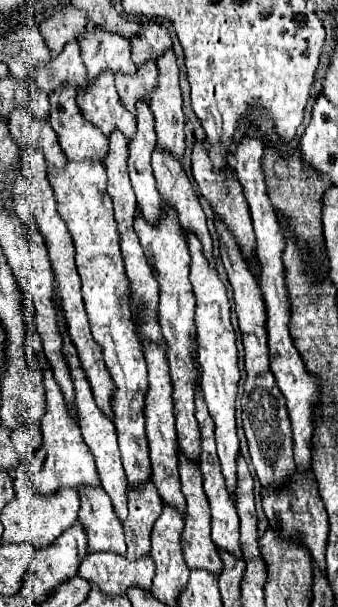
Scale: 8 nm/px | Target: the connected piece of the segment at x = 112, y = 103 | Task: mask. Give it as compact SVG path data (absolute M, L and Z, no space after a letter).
M103 74L95 86L87 86L87 94L77 94L77 104L83 118L97 126L105 136L119 130L127 140L133 140L137 120L121 106L111 74Z

